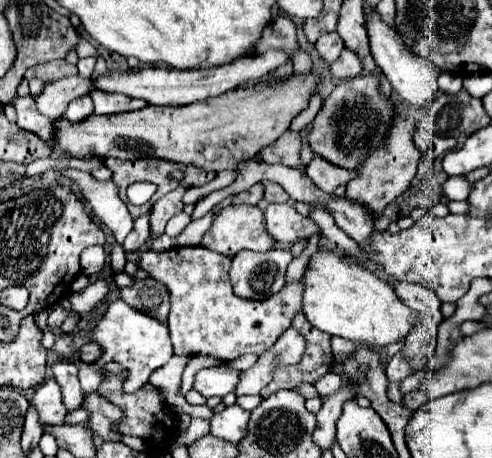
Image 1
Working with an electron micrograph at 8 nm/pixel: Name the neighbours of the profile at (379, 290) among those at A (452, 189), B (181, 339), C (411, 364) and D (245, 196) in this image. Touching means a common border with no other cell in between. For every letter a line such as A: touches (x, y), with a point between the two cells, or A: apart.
A: apart
B: touches (301, 295)
C: touches (410, 308)
D: apart

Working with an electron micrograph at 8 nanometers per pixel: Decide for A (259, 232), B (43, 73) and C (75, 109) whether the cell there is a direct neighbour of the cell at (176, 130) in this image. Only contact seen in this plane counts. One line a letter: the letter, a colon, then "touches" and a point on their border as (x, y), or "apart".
A: apart
B: apart
C: touches (78, 121)

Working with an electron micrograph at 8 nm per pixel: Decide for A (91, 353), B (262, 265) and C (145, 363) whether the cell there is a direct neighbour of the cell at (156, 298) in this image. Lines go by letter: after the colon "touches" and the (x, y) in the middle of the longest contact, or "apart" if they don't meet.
A: apart
B: apart
C: touches (142, 311)

